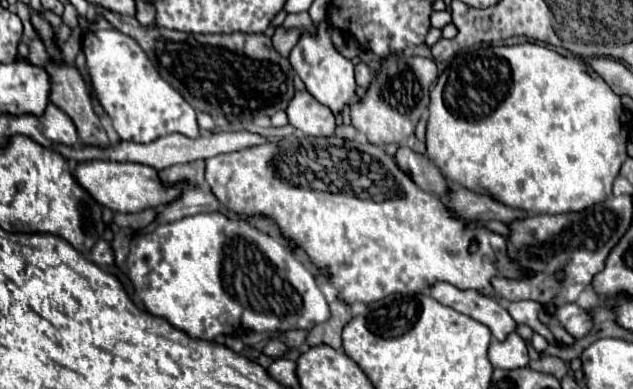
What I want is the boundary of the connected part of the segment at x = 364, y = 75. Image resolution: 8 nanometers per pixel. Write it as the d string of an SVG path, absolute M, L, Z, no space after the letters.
M356 61L354 69L356 69L356 83L358 83L360 87L366 87L366 85L372 83L372 79L374 79L374 71L372 71L370 67L366 67L366 63Z

